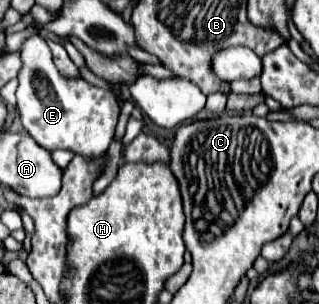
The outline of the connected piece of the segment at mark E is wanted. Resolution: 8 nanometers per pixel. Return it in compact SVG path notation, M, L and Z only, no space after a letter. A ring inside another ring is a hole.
M30 37L22 45L22 71L18 75L18 111L30 137L48 151L68 149L84 159L102 157L114 137L120 105L110 89L100 89L84 79L66 79L52 63L50 49L42 37Z

